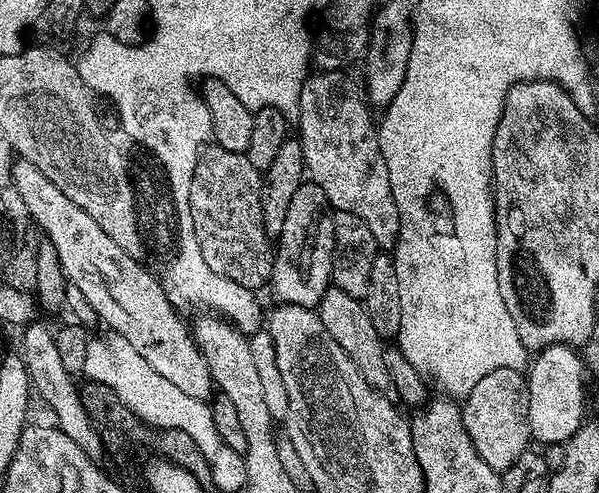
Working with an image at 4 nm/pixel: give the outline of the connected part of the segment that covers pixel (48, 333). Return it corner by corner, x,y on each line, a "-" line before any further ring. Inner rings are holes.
41,320
31,322
22,331
21,362
30,377
32,389
37,396
39,394
40,398
53,412
56,418
54,418
54,421
59,430
65,432
65,436
69,440
73,440
91,460
102,463
105,452
107,453
105,440
98,431
98,427
89,417
82,400
80,400
78,385
73,382
72,373
69,373
63,367
52,329
49,330
41,322

